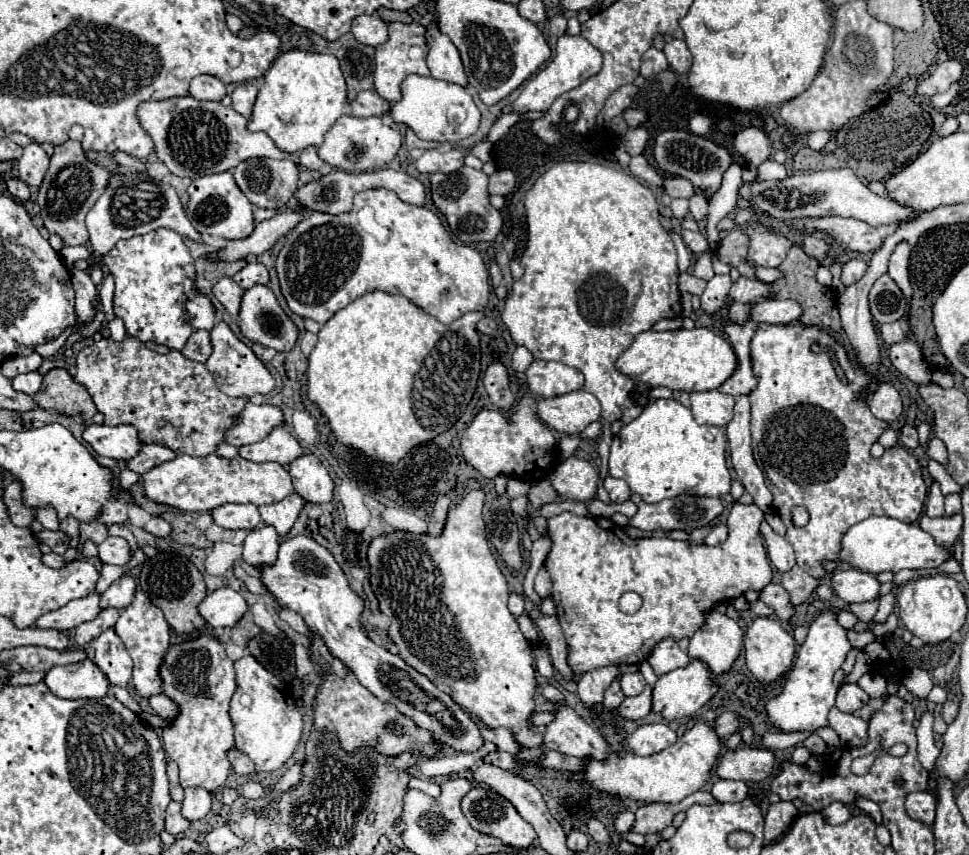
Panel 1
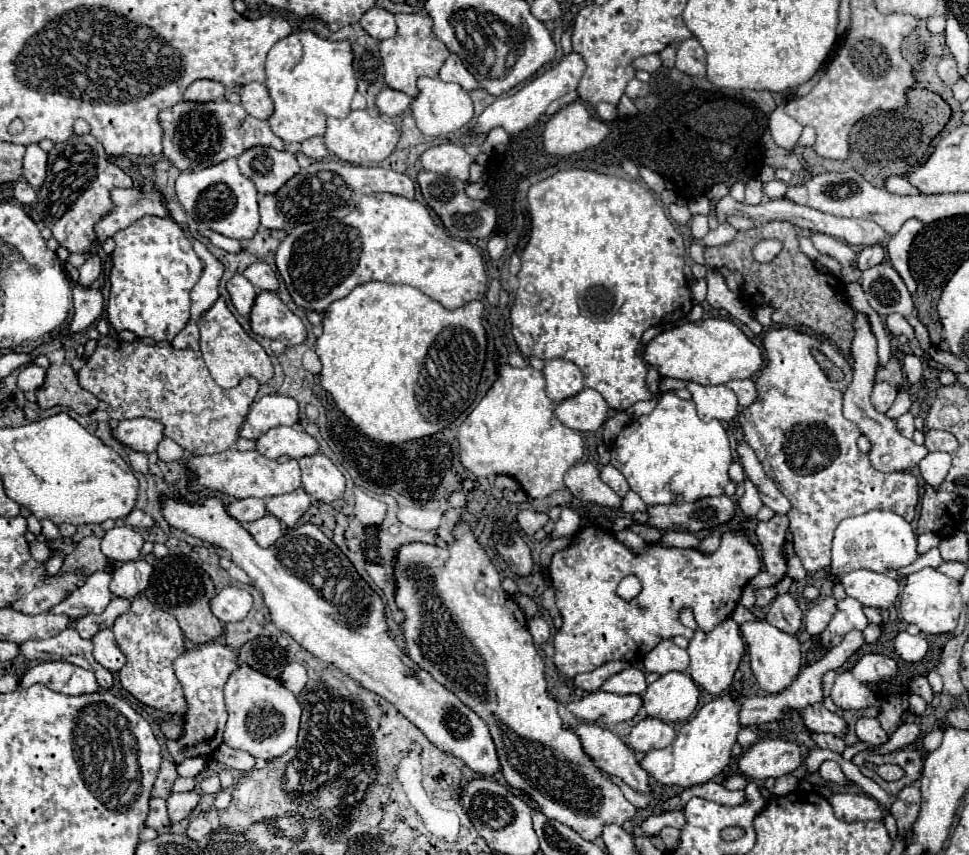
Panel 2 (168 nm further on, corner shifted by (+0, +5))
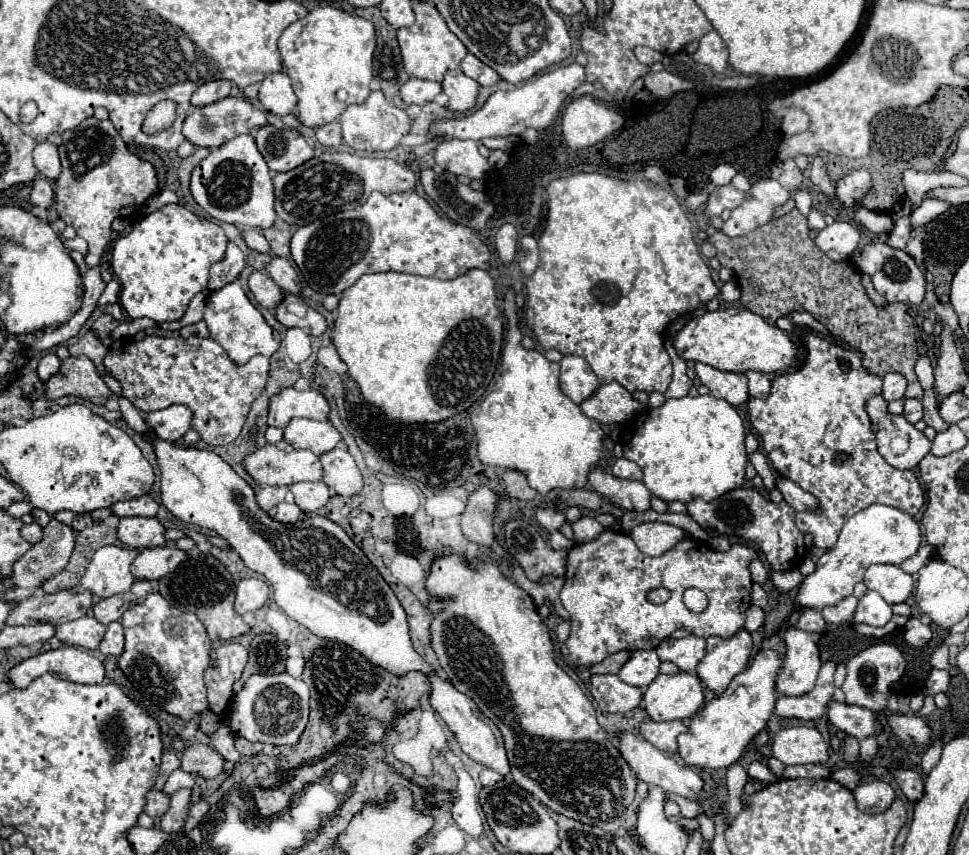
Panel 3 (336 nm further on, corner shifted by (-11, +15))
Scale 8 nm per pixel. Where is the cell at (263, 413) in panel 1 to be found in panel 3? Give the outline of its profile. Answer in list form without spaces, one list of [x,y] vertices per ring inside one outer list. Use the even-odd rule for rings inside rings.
[[[284,388],[276,392],[268,402],[268,426],[284,428],[292,418],[312,418],[326,420],[328,418],[328,402],[318,390],[298,392],[294,388]]]

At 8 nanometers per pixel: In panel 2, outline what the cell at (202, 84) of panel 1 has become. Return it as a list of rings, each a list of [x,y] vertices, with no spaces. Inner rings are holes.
[[[195,80],[185,90],[183,100],[189,100],[189,102],[213,102],[213,100],[223,98],[223,94],[225,94],[223,84],[213,82],[213,80]]]

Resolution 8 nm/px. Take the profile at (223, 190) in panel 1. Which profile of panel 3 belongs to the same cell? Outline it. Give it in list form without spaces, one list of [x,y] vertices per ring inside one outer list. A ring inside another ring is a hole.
[[[250,134],[236,136],[236,140],[230,140],[228,144],[224,144],[224,148],[214,148],[192,170],[190,192],[198,206],[202,206],[212,218],[220,222],[252,228],[270,228],[276,220],[270,170]]]

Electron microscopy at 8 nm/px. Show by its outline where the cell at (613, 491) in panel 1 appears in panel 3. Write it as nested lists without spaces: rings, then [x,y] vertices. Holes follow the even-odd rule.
[[[618,458],[616,464],[612,466],[612,474],[618,478],[628,478],[628,480],[642,480],[642,470],[638,464],[626,460],[626,458]]]

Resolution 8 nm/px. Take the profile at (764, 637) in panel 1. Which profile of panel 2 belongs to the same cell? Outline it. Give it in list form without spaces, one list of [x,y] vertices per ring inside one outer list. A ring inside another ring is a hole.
[[[765,620],[741,624],[739,634],[745,638],[745,642],[749,646],[753,674],[757,678],[757,684],[765,692],[769,692],[769,694],[783,692],[797,680],[797,674],[801,672],[801,650],[799,650],[799,640],[795,636],[777,630],[775,626],[771,626]]]

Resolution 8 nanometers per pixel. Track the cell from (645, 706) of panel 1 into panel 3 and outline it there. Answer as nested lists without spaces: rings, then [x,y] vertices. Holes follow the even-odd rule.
[[[612,674],[591,675],[590,692],[598,702],[598,706],[612,714],[630,712],[642,700],[640,688],[624,684],[618,676],[612,676]]]

